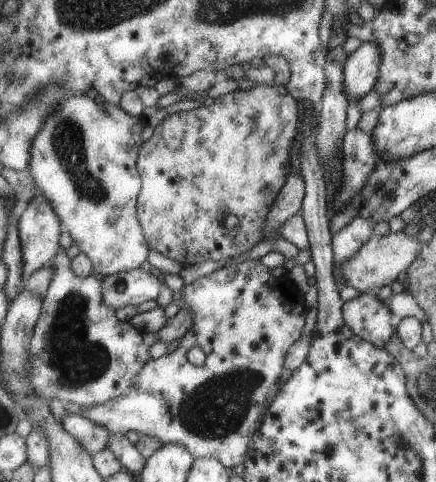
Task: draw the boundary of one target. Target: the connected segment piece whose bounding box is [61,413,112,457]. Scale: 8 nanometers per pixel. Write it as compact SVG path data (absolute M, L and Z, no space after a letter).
M73 413L65 414L65 418L61 422L65 430L76 438L77 442L91 453L91 456L94 457L97 452L109 448L109 438L111 438L112 432L105 426L85 418L83 415Z

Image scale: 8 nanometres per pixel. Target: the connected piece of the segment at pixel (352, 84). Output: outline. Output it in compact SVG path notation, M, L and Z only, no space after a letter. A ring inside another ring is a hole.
M364 42L353 54L344 67L344 88L349 90L347 100L367 96L371 90L376 88L381 68L383 52L379 44L375 42Z

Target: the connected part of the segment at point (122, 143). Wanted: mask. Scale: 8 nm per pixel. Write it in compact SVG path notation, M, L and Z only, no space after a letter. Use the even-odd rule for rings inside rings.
M75 96L65 100L31 140L28 168L35 188L49 200L55 214L61 218L63 230L67 230L73 242L90 256L94 272L104 277L143 266L151 252L138 210L142 191L138 160L144 143L141 134L146 125L143 116L133 116L122 107L107 102L97 104L89 96Z

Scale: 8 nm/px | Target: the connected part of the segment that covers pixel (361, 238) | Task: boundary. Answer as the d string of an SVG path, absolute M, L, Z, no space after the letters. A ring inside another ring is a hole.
M356 216L348 225L333 237L335 266L348 262L355 252L373 236L374 221L371 218Z

